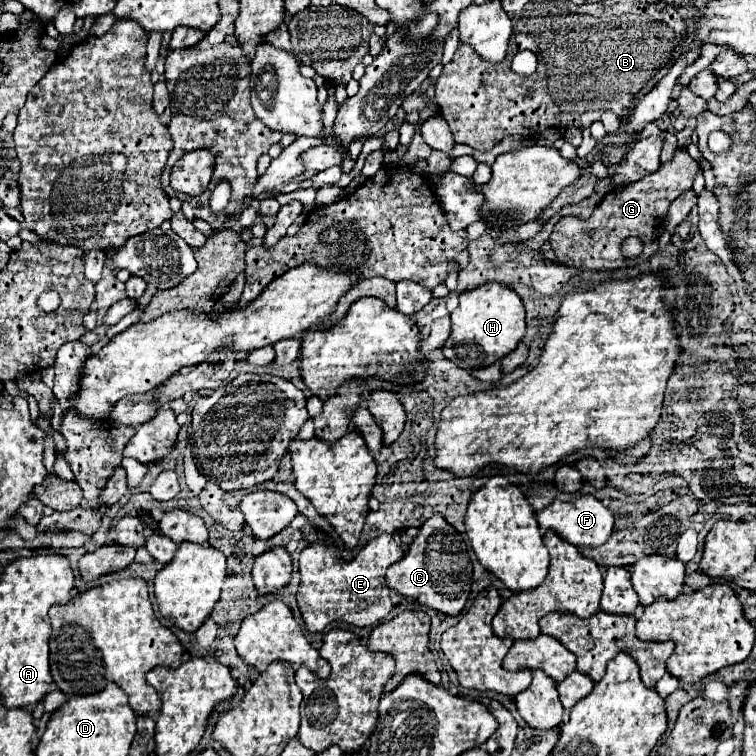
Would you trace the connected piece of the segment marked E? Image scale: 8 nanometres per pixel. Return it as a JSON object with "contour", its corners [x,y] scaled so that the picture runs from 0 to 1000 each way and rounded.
{"contour":[[[503,706],[492,712],[471,738],[452,741],[444,735],[444,722],[410,720],[397,730],[397,775],[394,775],[394,802],[405,831],[410,836],[429,833],[437,823],[460,823],[468,828],[492,828],[500,820],[511,817],[521,804],[516,791],[516,778],[511,775],[508,759],[516,746],[526,743],[534,735],[521,706]]]}

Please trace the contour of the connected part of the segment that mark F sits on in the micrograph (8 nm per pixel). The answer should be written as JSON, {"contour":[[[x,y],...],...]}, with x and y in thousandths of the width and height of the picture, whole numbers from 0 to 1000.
{"contour":[[[775,653],[759,664],[743,664],[733,661],[728,669],[722,669],[717,677],[712,677],[712,693],[717,698],[735,701],[749,717],[759,722],[794,722],[804,714],[804,709],[812,701],[812,683],[810,677],[786,656]]]}

